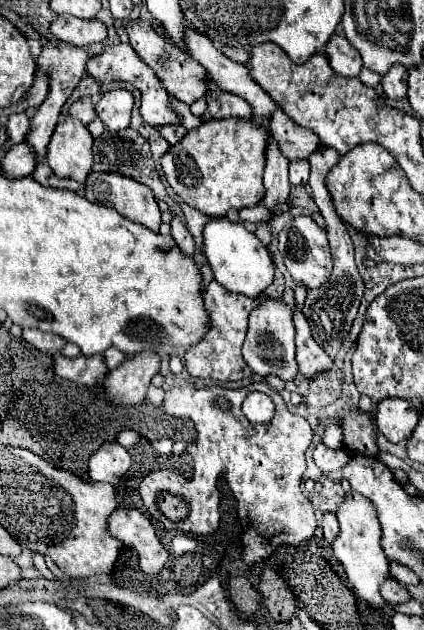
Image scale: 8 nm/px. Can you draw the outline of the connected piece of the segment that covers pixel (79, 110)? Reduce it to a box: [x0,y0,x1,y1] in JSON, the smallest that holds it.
[70,97,96,125]

